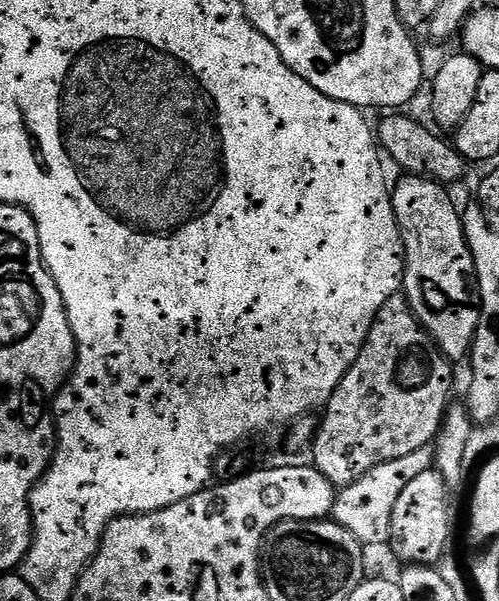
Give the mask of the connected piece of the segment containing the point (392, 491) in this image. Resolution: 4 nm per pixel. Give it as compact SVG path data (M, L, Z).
M432 445L415 448L408 456L399 456L399 460L387 460L387 464L375 464L371 472L367 472L359 480L349 486L337 490L337 499L333 505L332 521L347 528L355 540L359 540L366 548L384 547L391 536L391 515L395 512L395 504L402 494L403 488L415 480L415 476L434 469L435 450Z

